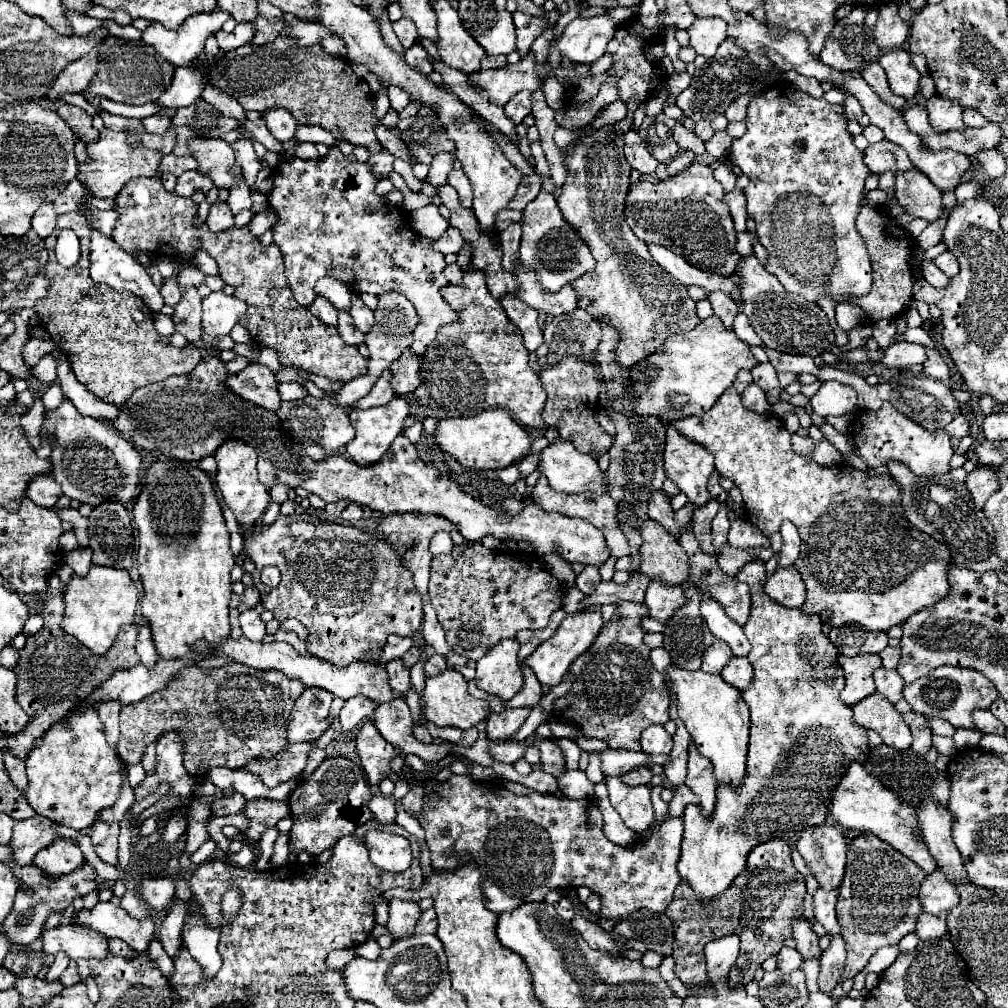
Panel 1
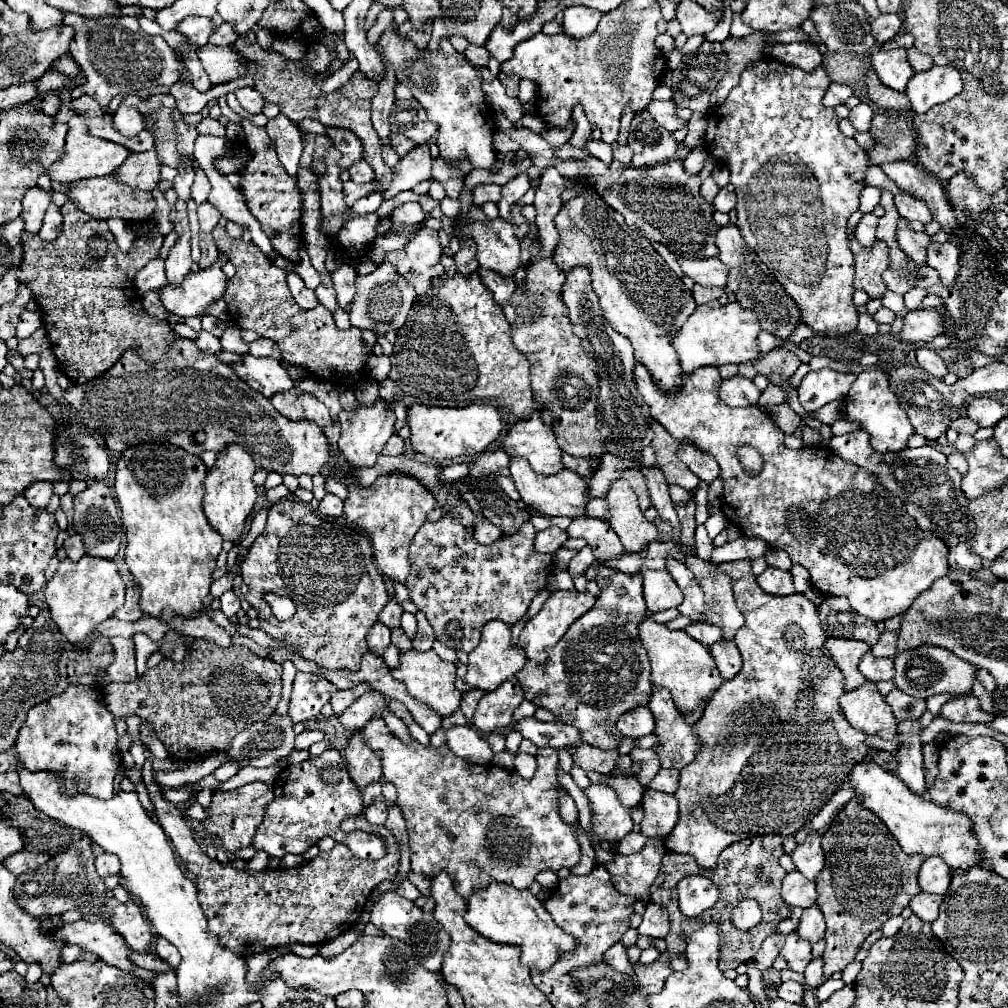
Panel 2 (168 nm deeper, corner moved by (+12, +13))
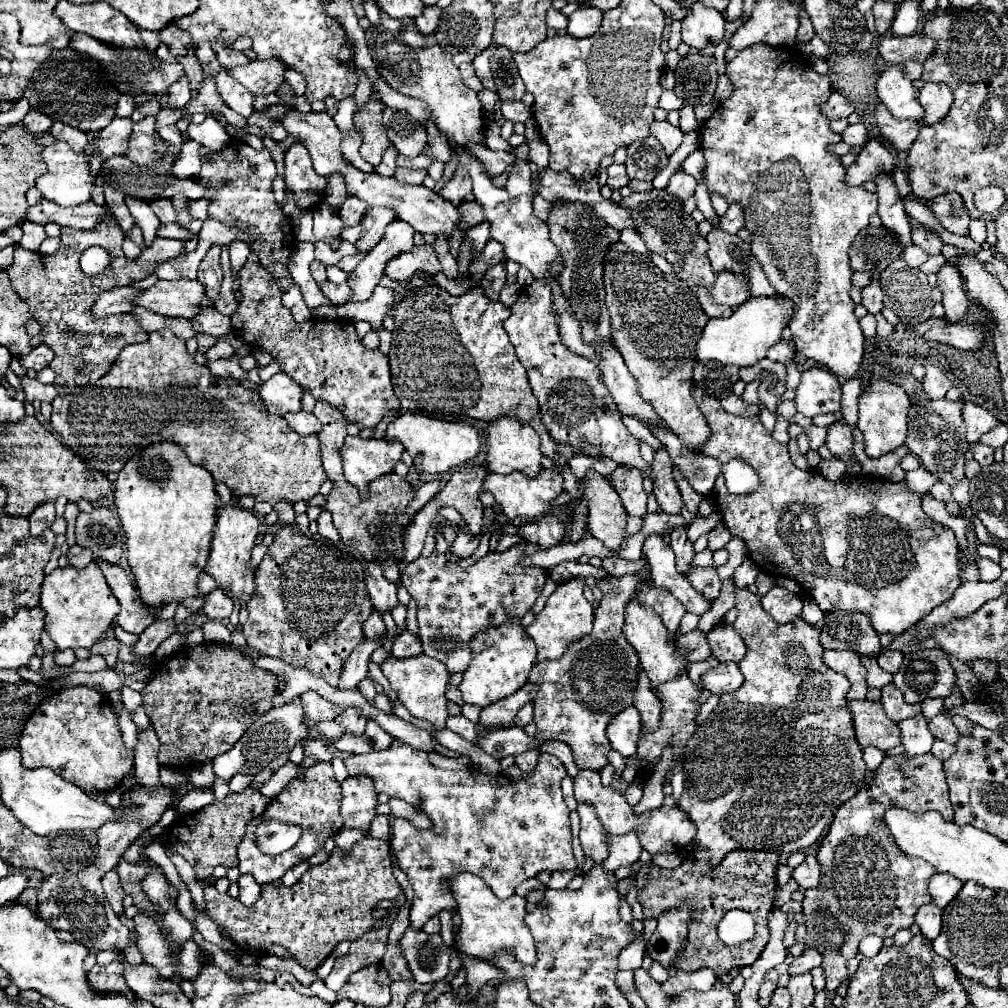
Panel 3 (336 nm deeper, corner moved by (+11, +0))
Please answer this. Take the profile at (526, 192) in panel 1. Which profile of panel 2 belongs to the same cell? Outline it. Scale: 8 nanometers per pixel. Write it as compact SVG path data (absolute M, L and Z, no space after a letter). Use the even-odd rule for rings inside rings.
M497 184L478 185L474 187L474 203L482 205L486 202L497 203L500 200L501 186Z

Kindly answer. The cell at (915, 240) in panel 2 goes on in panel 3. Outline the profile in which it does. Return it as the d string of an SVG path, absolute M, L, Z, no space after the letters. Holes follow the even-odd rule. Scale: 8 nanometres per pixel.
M881 172L881 176L877 176L877 180L873 182L877 186L877 196L879 196L877 214L881 216L883 226L887 226L897 234L899 244L905 250L907 246L911 246L911 228L907 222L907 214L903 210L903 198L899 196L899 190L895 186L893 174Z

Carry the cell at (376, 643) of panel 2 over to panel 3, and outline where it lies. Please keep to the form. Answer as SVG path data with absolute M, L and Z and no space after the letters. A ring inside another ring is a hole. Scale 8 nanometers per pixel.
M375 608L371 612L371 616L369 616L369 620L365 620L365 624L363 624L363 634L369 640L377 640L377 638L381 638L385 634L385 624L381 620L381 614Z

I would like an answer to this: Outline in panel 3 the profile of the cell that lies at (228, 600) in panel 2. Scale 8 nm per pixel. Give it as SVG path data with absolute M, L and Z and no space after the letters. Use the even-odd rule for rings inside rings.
M213 590L205 598L203 612L209 618L229 618L233 612L233 600L229 596L225 596L221 590Z

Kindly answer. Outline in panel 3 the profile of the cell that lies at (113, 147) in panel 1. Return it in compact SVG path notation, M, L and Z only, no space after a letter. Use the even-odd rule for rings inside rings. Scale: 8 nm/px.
M57 140L43 148L41 154L43 162L47 164L47 172L37 178L37 190L43 194L45 200L51 200L59 206L77 206L87 202L93 192L93 178L89 174L89 158L83 152L73 152L69 144Z

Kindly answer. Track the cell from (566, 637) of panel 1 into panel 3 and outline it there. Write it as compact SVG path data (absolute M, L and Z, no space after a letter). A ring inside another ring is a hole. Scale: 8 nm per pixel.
M571 578L557 586L557 590L545 602L545 608L535 616L533 624L527 626L527 636L537 646L537 662L543 660L557 660L563 656L569 642L579 640L581 636L589 634L593 628L593 606L583 596L583 580L585 578Z

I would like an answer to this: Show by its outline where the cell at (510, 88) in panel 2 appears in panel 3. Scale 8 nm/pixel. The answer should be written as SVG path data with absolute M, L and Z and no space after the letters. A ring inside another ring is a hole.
M495 44L495 54L493 54L493 78L497 86L497 94L501 100L521 100L525 94L525 84L515 68L513 62L513 52L507 48L501 48Z

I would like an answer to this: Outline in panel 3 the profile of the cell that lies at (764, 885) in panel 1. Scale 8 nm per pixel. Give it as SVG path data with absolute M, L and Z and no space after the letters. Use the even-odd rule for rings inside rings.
M703 849L689 852L683 864L675 870L657 868L653 866L647 874L647 884L643 890L639 890L637 900L643 906L645 918L659 918L663 912L673 910L685 900L689 902L691 910L695 912L689 920L689 936L687 946L679 954L677 970L697 970L697 968L713 968L717 976L729 972L731 968L741 968L747 964L753 964L759 954L763 952L767 940L769 940L769 926L767 926L767 914L773 910L775 900L775 888L777 888L777 854L775 852L757 852L757 850L733 850L729 852L717 868L711 868L709 856ZM733 908L747 910L755 918L755 936L753 940L739 944L739 946L727 946L717 936L717 924L719 920Z

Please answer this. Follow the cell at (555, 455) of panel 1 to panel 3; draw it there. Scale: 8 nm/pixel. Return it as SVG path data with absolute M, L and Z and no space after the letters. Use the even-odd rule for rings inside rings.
M499 416L491 420L485 428L485 444L487 444L487 470L493 474L509 474L509 472L525 472L527 476L537 476L541 472L541 450L539 436L529 424L519 424L513 416Z

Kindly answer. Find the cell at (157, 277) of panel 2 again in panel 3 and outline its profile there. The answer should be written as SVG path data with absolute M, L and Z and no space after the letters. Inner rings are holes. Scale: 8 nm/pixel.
M129 286L107 290L97 296L97 300L93 304L93 316L105 318L105 316L121 314L121 312L131 312L135 308L133 296L137 296L137 294L141 294L141 290L135 290Z

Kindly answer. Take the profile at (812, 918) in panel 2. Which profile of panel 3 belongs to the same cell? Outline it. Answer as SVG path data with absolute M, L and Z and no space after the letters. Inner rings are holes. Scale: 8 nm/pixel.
M805 948L805 952L789 964L789 976L811 972L815 966L821 966L823 956L815 948Z

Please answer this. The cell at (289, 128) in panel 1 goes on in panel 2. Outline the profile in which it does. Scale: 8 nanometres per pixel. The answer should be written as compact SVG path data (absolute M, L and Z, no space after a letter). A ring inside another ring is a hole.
M242 87L242 89L236 89L236 99L240 103L240 107L252 115L260 115L262 109L264 109L264 97L260 93L256 93L254 89L250 87Z

